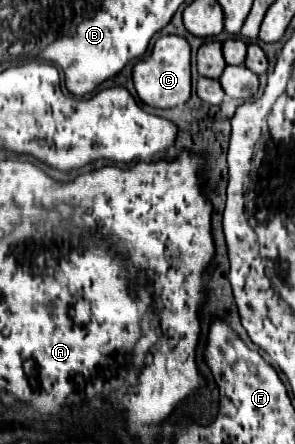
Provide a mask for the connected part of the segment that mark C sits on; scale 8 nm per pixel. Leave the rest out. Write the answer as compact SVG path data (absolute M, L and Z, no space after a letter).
M160 36L150 56L142 58L132 72L138 98L152 108L174 108L188 102L192 92L190 44L182 36Z

